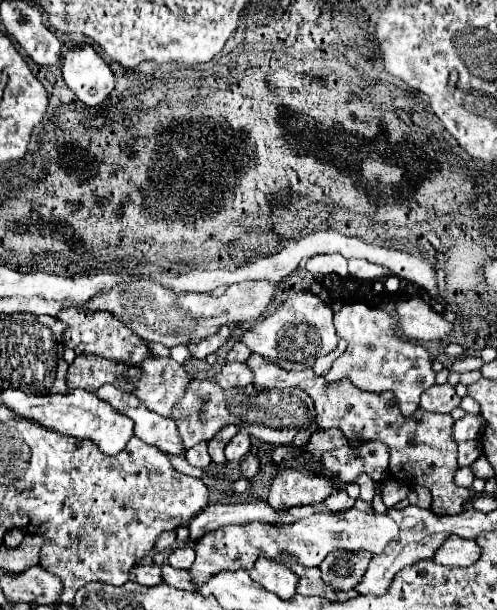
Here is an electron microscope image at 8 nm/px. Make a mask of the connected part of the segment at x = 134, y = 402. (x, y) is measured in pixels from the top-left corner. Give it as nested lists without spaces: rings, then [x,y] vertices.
[[[107,384],[101,386],[95,396],[109,402],[117,412],[129,416],[135,422],[135,436],[143,442],[149,442],[169,454],[185,454],[175,422],[171,418],[153,414],[145,404],[139,402],[135,394],[125,394],[123,390]]]

